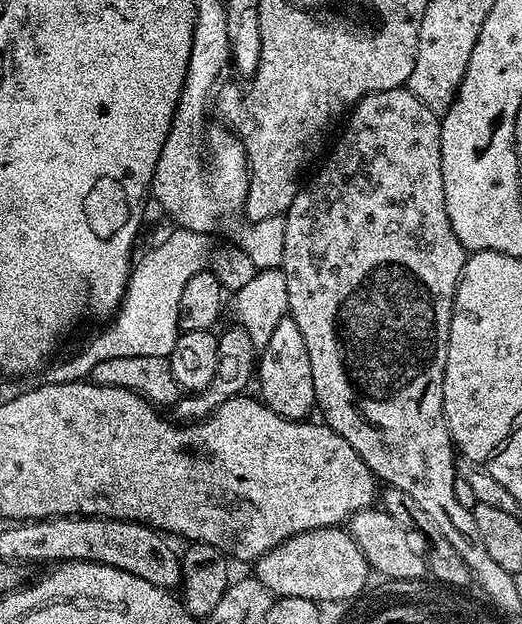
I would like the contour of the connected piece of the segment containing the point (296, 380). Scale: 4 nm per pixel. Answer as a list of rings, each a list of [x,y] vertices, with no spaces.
[[[286,315],[281,320],[275,331],[271,331],[271,339],[267,339],[260,350],[255,365],[255,385],[261,388],[260,400],[280,417],[299,421],[314,412],[315,383],[311,379],[311,359],[307,355],[307,343],[303,343],[303,331],[299,331],[292,317]]]

